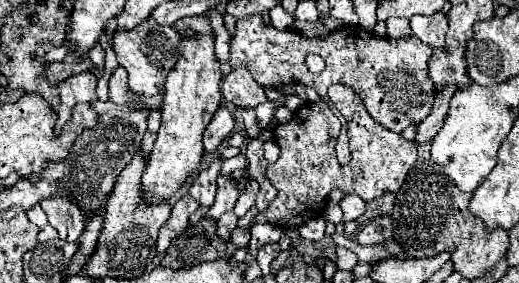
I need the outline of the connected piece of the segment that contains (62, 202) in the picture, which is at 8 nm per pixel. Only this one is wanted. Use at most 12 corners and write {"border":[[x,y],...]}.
{"border":[[64,197],[42,199],[60,239],[76,243],[86,223],[82,209]]}

